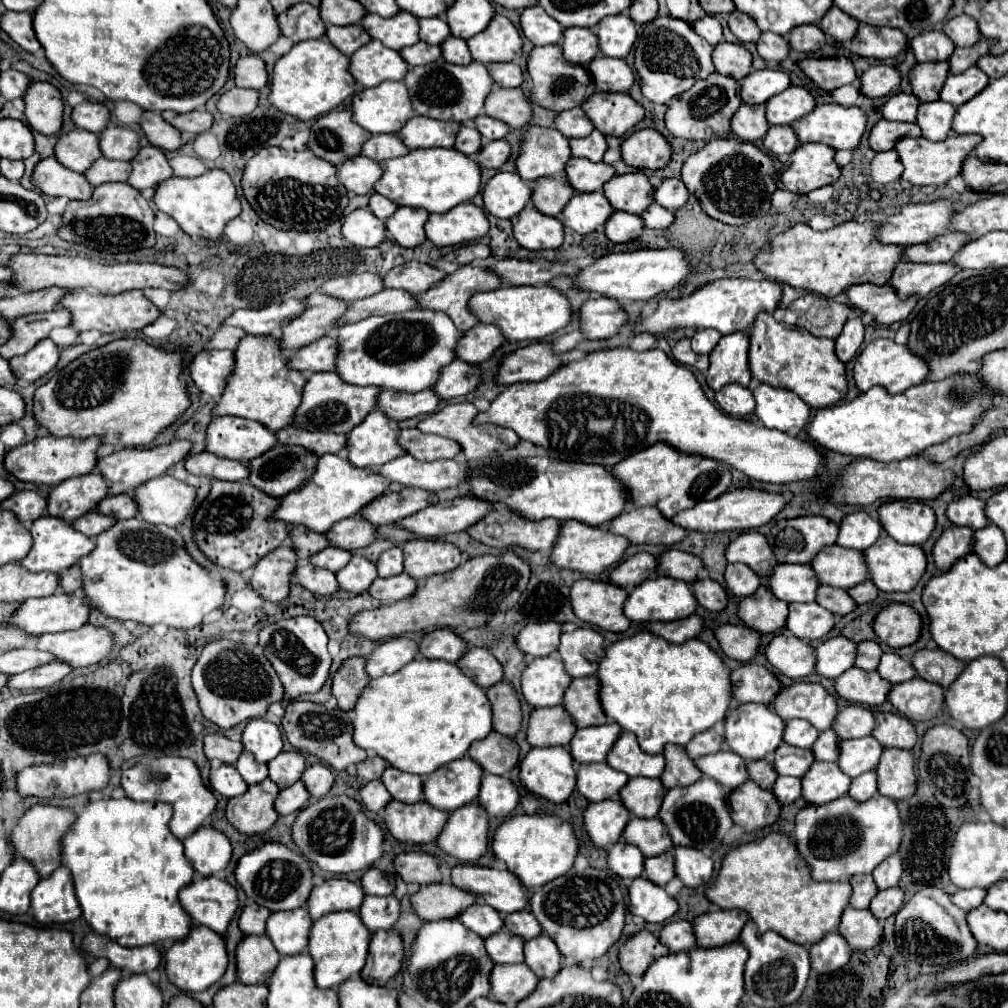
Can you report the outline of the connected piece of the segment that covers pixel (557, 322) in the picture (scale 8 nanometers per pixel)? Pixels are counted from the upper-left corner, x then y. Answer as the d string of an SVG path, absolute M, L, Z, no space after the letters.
M502 286L498 290L474 294L468 300L470 312L482 324L494 324L500 328L508 342L538 342L564 328L570 322L568 300L552 286Z

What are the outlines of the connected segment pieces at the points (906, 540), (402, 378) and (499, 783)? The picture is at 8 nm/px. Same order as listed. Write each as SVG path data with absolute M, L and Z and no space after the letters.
M892 500L878 508L884 530L902 544L924 544L934 526L934 510L918 500Z
M408 310L402 314L386 314L386 316L370 316L354 324L346 324L338 328L338 354L336 354L336 374L348 382L358 386L378 386L394 392L420 392L430 388L436 382L436 374L454 356L454 344L460 332L452 324L446 314L432 312L432 310Z
M486 774L482 778L478 802L492 816L508 816L518 806L520 794L508 776Z

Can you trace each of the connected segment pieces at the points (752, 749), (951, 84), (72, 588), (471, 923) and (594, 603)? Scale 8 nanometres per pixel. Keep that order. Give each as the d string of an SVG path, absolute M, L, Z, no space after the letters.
M742 704L736 710L728 712L724 738L732 752L744 756L746 760L760 760L772 754L782 744L784 728L786 728L786 722L776 714L774 708L768 708L764 704Z
M972 66L958 76L950 74L940 92L940 100L950 102L954 106L962 106L968 100L972 100L976 94L980 94L988 86L988 82L990 78L978 66Z
M70 566L68 570L60 572L60 586L66 594L76 594L82 588L82 578L80 578L80 566Z
M476 902L468 910L464 910L460 914L460 922L482 938L488 938L504 928L502 914L484 902Z
M582 578L574 582L570 598L574 614L602 630L626 632L632 624L624 616L624 602L628 592L616 584Z

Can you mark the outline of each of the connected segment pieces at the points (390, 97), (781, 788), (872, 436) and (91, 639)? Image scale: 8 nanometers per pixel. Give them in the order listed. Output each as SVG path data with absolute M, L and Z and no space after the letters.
M386 80L380 86L366 88L352 100L354 122L372 134L398 132L414 114L410 94L404 82Z
M778 776L772 792L776 794L776 798L782 804L792 804L794 800L798 800L802 796L802 782L800 778L792 778L792 776Z
M956 374L956 378L946 378L944 382L922 382L894 396L874 386L850 402L818 410L808 424L808 436L814 444L844 456L872 458L878 462L904 460L920 454L928 446L968 432L996 398L994 394L984 394L980 384L972 382L968 374Z
M86 624L76 632L72 630L60 634L42 634L36 640L36 648L54 654L56 660L66 662L72 668L84 668L98 664L110 654L112 634L106 628Z

